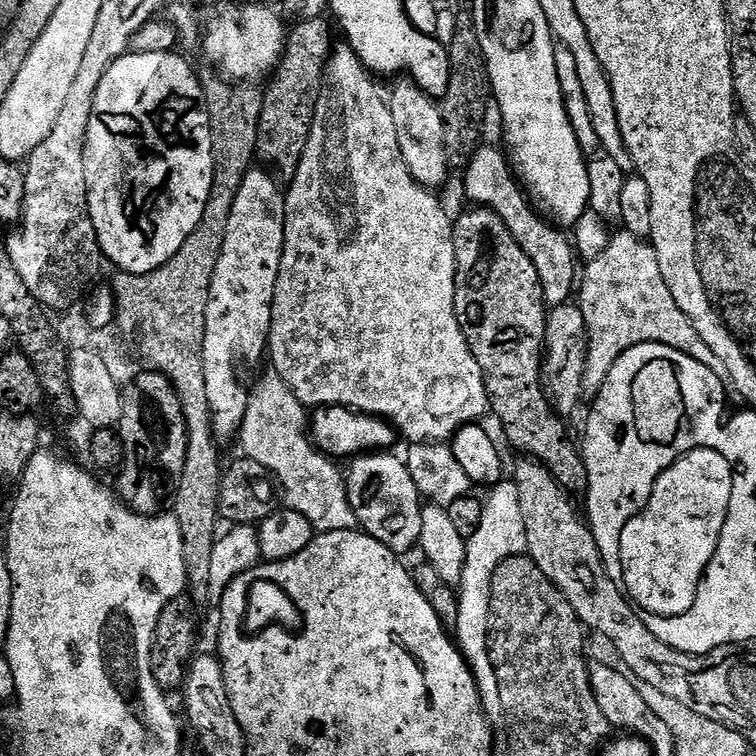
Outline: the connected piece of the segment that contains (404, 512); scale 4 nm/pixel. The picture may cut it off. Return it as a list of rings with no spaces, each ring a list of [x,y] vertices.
[[[391,451],[357,456],[346,468],[348,502],[356,515],[357,525],[369,536],[382,542],[390,551],[405,554],[420,543],[422,497],[403,459]]]

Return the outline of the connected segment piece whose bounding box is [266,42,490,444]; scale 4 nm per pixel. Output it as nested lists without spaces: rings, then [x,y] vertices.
[[[340,42],[333,47],[324,64],[324,77],[320,83],[312,127],[308,129],[308,141],[296,171],[290,177],[292,185],[286,188],[284,249],[280,255],[280,273],[274,290],[266,352],[270,360],[272,356],[271,367],[309,409],[350,408],[353,412],[364,412],[367,416],[379,416],[388,421],[403,439],[405,436],[412,444],[448,442],[459,428],[479,421],[479,416],[489,415],[484,371],[474,358],[456,312],[456,248],[452,245],[450,216],[448,220],[447,210],[432,197],[435,195],[410,174],[402,158],[402,150],[398,150],[398,133],[394,131],[394,118],[388,109],[388,101],[382,92],[380,96],[371,79],[375,80],[349,44]]]

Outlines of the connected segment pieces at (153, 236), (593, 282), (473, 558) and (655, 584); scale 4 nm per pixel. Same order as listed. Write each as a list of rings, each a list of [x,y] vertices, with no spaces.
[[[129,51],[117,56],[102,74],[101,81],[92,99],[90,118],[84,135],[84,181],[88,191],[88,213],[94,222],[96,237],[100,243],[103,259],[108,260],[122,272],[133,272],[141,276],[161,268],[167,260],[174,258],[178,250],[182,250],[182,242],[190,238],[190,234],[198,226],[202,214],[206,210],[206,202],[210,198],[212,179],[214,178],[214,158],[212,157],[212,131],[208,125],[208,110],[204,106],[204,90],[200,83],[197,69],[192,69],[176,52],[162,54],[138,54]]]
[[[620,230],[617,236],[615,234],[609,239],[602,254],[587,261],[586,267],[588,269],[585,272],[583,269],[582,279],[578,284],[578,305],[588,331],[588,357],[585,360],[583,387],[585,397],[595,398],[600,393],[604,379],[608,377],[614,362],[618,362],[618,358],[623,352],[643,344],[661,344],[667,348],[673,348],[694,358],[694,362],[702,362],[702,366],[714,370],[714,374],[721,377],[725,375],[722,362],[718,362],[714,350],[710,350],[710,346],[706,346],[706,342],[702,342],[702,338],[698,334],[698,330],[694,330],[690,318],[678,306],[678,302],[674,302],[674,294],[670,294],[670,286],[666,286],[666,278],[662,278],[662,266],[658,266],[656,251],[652,249],[652,245],[647,239],[630,234],[627,230]]]
[[[508,478],[501,479],[499,484],[491,485],[487,489],[488,497],[483,497],[481,521],[473,530],[472,535],[467,537],[464,546],[464,565],[458,585],[458,626],[454,633],[455,643],[458,645],[460,653],[468,663],[468,669],[474,674],[480,701],[484,707],[484,713],[488,719],[488,725],[492,728],[493,737],[500,738],[508,731],[508,723],[502,710],[502,694],[498,694],[498,674],[494,674],[494,662],[490,662],[490,650],[488,649],[488,627],[490,626],[490,590],[494,582],[494,570],[503,560],[510,559],[511,556],[523,556],[527,553],[528,543],[526,542],[526,528],[522,522],[522,506],[518,506],[518,486]]]
[[[695,448],[687,452],[657,476],[644,509],[629,520],[619,538],[618,566],[629,599],[647,615],[681,616],[694,606],[701,578],[717,549],[722,526],[727,518],[730,494],[733,493],[734,466],[713,448]]]

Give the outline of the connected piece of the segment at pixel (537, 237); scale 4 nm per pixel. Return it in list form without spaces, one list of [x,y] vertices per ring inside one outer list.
[[[481,146],[476,149],[463,172],[464,192],[472,199],[471,203],[476,206],[487,206],[496,212],[498,218],[502,218],[502,222],[510,230],[510,234],[514,234],[514,238],[522,246],[530,262],[534,262],[534,270],[538,270],[538,278],[544,291],[545,305],[557,306],[569,303],[578,284],[577,253],[569,239],[564,238],[563,231],[557,230],[538,215],[529,197],[522,191],[509,165],[507,155],[499,147]]]

